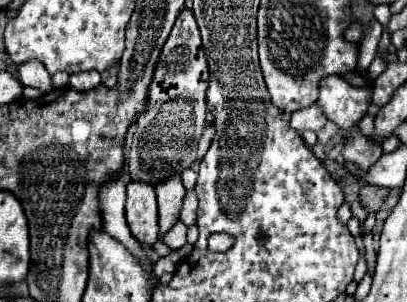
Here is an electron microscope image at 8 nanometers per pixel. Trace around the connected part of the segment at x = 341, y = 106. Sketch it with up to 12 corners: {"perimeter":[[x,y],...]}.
{"perimeter":[[380,55],[366,71],[368,89],[336,75],[322,79],[318,105],[340,129],[356,127],[372,103]]}

